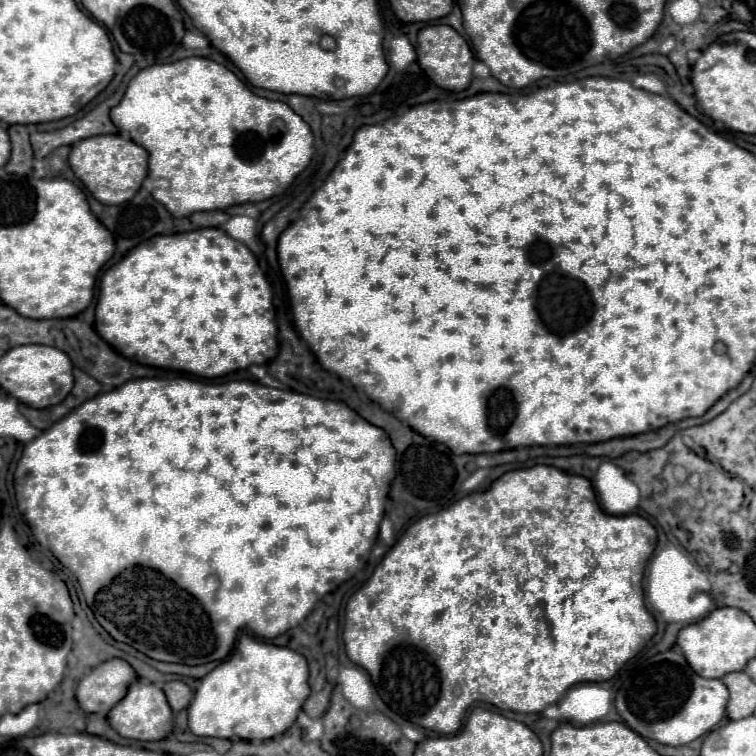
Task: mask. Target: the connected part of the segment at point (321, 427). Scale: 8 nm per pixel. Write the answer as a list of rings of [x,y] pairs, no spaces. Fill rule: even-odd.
[[[137,378],[83,402],[31,440],[15,470],[15,496],[19,512],[29,522],[37,542],[51,550],[53,556],[77,576],[87,606],[117,642],[125,642],[153,660],[197,666],[225,660],[234,648],[237,634],[245,628],[251,628],[259,638],[273,640],[299,626],[325,594],[363,570],[371,546],[377,540],[393,478],[395,448],[389,436],[343,402],[319,400],[293,390],[267,388],[245,380],[205,384],[189,378]]]

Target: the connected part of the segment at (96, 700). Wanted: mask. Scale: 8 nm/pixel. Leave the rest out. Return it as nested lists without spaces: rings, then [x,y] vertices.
[[[111,658],[95,666],[77,686],[77,702],[85,712],[109,712],[119,704],[129,684],[137,678],[137,672],[129,662]]]

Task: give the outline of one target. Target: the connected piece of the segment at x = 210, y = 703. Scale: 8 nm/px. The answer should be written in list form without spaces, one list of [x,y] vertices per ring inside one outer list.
[[[241,636],[229,660],[211,670],[205,678],[196,680],[194,698],[189,704],[189,728],[195,736],[213,736],[227,740],[267,740],[283,734],[299,714],[299,708],[309,696],[309,670],[301,654],[275,644],[259,642],[251,636]]]

